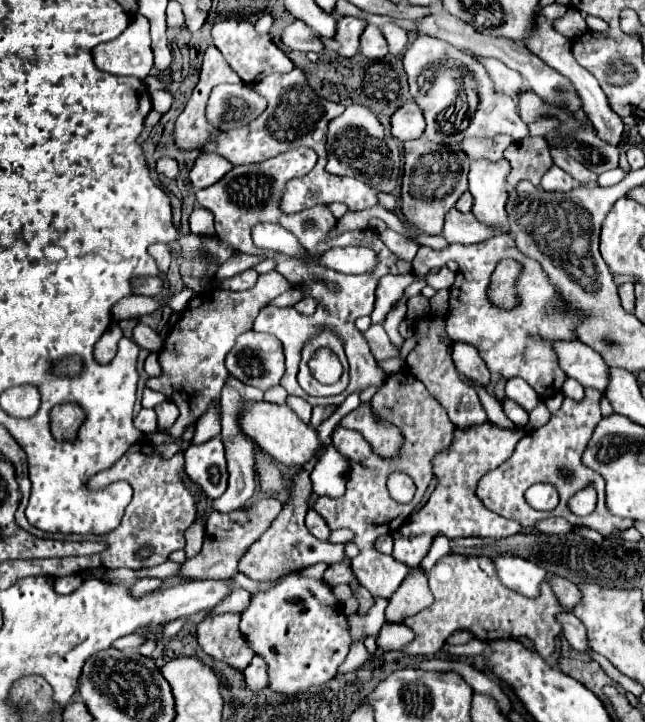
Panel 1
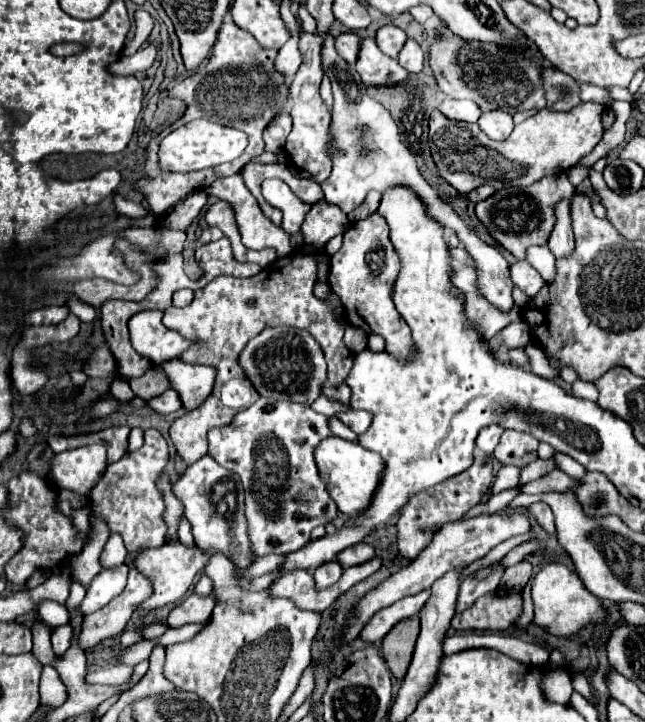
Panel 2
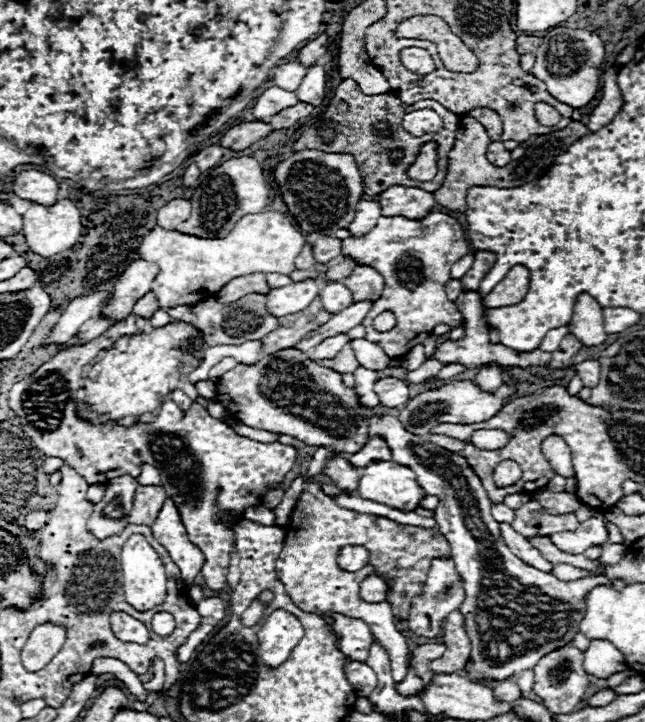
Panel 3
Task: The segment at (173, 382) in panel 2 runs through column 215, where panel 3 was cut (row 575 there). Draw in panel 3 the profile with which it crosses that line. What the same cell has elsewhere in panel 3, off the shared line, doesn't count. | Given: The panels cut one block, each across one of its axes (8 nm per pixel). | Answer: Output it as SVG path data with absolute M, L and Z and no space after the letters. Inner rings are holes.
M372 574L368 576L362 584L360 584L360 596L366 600L366 602L382 602L386 598L386 592L388 592L388 584L384 578Z

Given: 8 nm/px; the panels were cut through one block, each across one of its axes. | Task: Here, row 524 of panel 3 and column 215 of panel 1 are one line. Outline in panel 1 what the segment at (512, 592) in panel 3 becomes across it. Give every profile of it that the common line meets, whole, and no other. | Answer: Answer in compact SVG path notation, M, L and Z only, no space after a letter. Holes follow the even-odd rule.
M218 436L200 446L188 446L184 452L184 468L190 480L202 486L208 498L218 498L226 492L228 472L224 446Z

